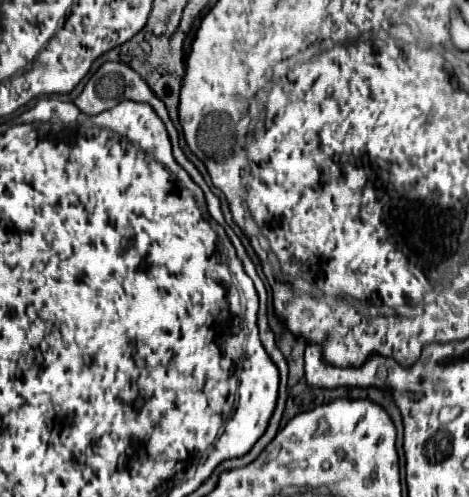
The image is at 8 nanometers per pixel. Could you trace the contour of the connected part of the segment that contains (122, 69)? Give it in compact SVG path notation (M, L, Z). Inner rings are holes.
M104 62L96 72L94 76L90 76L90 80L86 82L82 94L74 100L74 104L84 112L84 114L100 114L102 110L110 110L114 108L118 102L122 100L136 100L136 102L148 102L156 114L162 118L166 130L168 130L168 136L172 140L172 148L174 148L174 158L178 158L178 130L174 128L170 116L168 116L168 110L164 106L164 102L150 90L150 86L140 78L138 72L134 72L128 64L124 62Z

